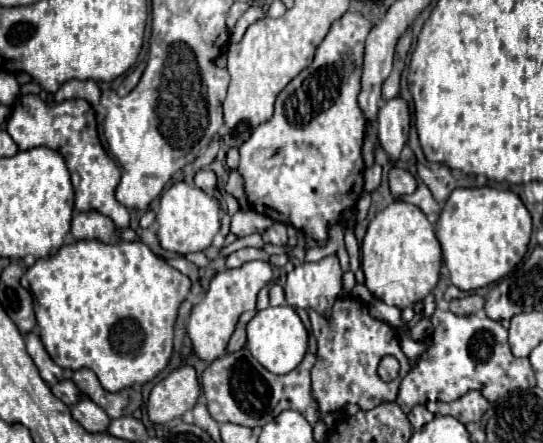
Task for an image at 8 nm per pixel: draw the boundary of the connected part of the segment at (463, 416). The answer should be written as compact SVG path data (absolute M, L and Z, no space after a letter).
M468 392L468 396L462 396L460 400L454 402L434 402L428 406L428 410L436 416L454 416L462 424L468 422L480 422L484 412L488 410L488 400L480 396L480 392Z

